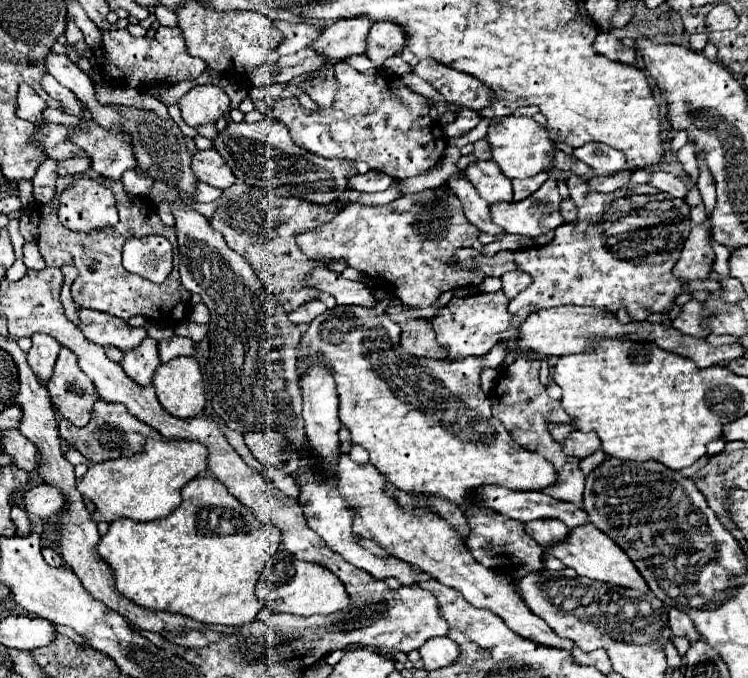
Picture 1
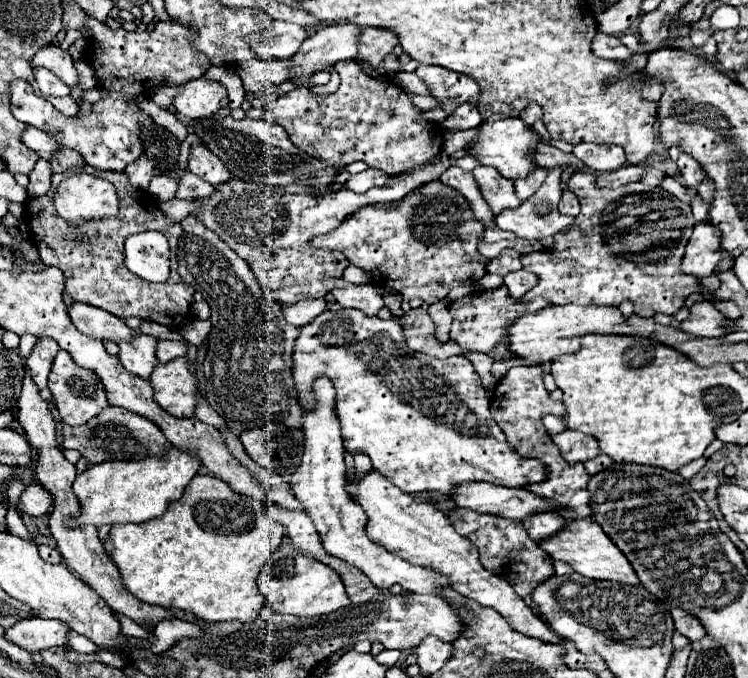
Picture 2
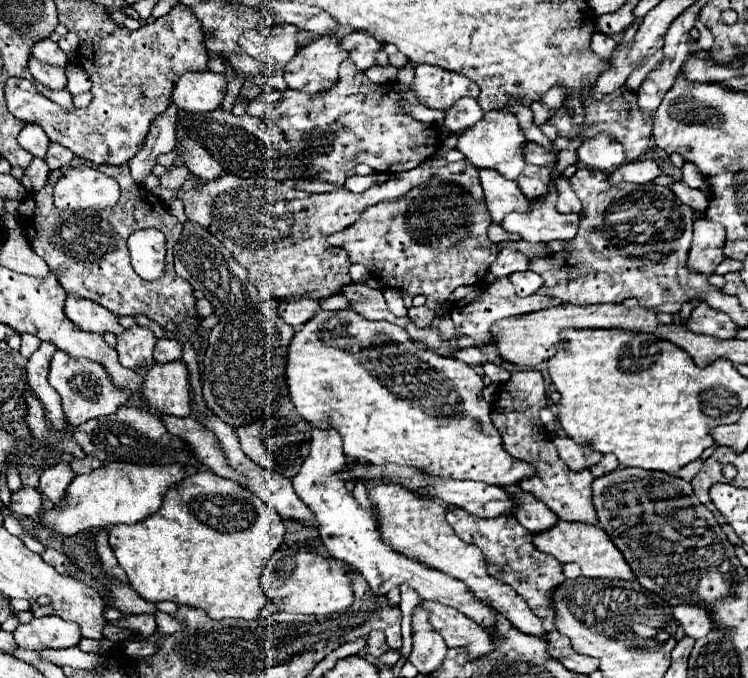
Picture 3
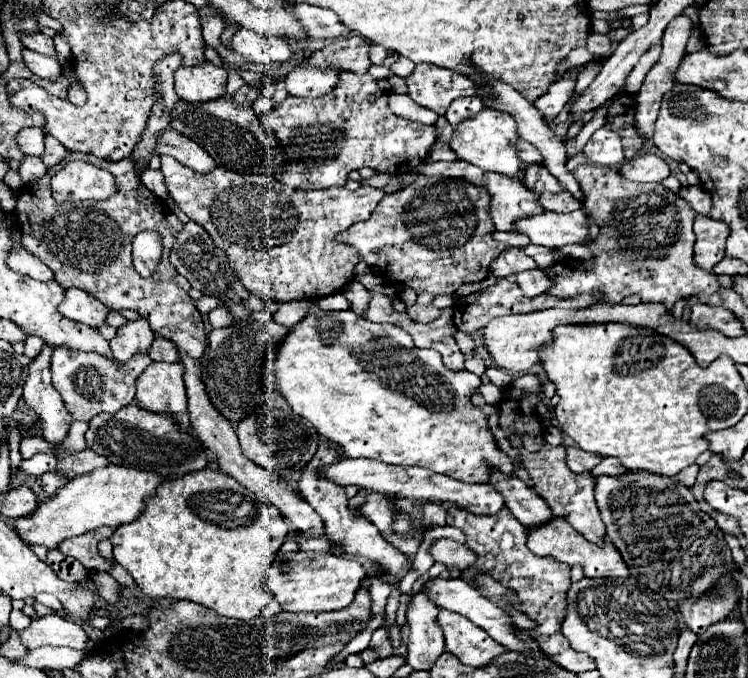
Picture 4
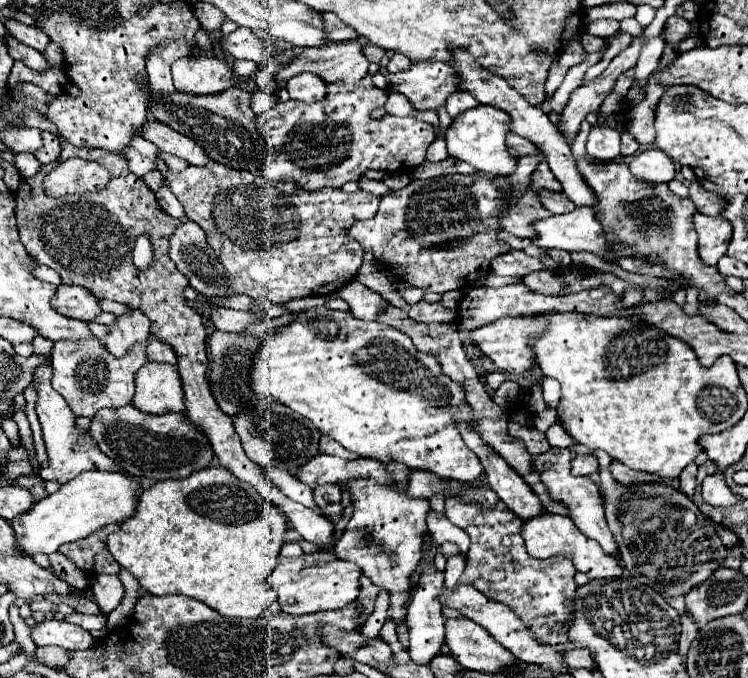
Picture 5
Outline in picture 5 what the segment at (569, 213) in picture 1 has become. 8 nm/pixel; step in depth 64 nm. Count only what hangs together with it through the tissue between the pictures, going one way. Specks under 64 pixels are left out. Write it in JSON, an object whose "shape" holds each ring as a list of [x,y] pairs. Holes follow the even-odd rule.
{"shape":[[[540,190],[540,200],[542,206],[552,212],[552,214],[564,214],[564,212],[572,212],[576,208],[574,202],[568,200],[568,196],[564,192],[552,192],[552,190]]]}

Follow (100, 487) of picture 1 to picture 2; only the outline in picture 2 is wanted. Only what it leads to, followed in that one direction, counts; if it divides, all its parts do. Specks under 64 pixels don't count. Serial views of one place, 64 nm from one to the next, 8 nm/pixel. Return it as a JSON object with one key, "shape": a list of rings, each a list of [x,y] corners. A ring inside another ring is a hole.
{"shape":[[[176,446],[168,448],[162,458],[144,458],[144,460],[114,460],[90,466],[86,472],[78,474],[74,480],[74,492],[80,500],[82,514],[74,520],[68,520],[68,526],[80,524],[126,524],[126,522],[148,522],[166,512],[166,508],[180,500],[188,482],[198,474],[202,462],[196,452],[178,450]]]}

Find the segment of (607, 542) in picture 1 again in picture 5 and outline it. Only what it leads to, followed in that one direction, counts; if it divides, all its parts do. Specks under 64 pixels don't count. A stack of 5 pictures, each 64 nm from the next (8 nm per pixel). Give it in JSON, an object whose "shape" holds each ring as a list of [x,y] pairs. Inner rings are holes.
{"shape":[[[546,514],[546,516],[538,516],[536,520],[526,520],[524,528],[522,528],[522,538],[526,542],[526,550],[534,558],[570,556],[576,570],[584,572],[588,578],[616,578],[616,576],[622,576],[622,566],[618,564],[618,560],[614,556],[610,556],[610,554],[604,554],[602,548],[594,540],[588,540],[572,524],[572,520],[568,520],[568,516]]]}

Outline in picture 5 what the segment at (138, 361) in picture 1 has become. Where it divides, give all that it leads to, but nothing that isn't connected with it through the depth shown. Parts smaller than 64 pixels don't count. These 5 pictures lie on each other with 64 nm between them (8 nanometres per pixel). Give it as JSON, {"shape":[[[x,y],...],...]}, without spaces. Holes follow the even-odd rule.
{"shape":[[[132,310],[126,316],[118,316],[118,320],[110,326],[110,334],[104,340],[104,344],[112,356],[124,358],[134,344],[148,342],[148,340],[150,340],[148,316]]]}

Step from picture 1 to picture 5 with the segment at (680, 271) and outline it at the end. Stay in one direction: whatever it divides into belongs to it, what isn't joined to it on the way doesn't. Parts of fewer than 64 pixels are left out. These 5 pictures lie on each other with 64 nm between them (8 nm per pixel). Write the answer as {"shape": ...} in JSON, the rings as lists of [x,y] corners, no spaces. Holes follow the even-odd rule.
{"shape":[[[694,214],[694,226],[698,232],[698,256],[704,264],[714,266],[726,254],[732,226],[720,216],[710,218],[704,214]]]}

